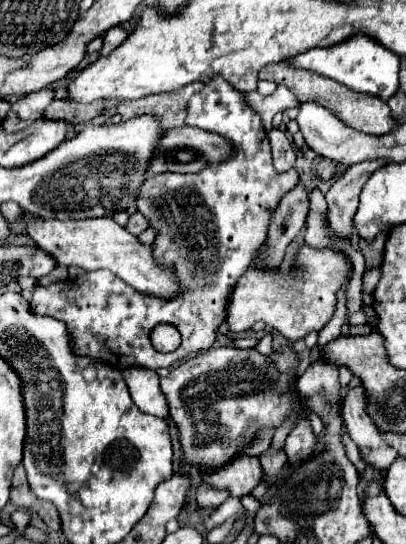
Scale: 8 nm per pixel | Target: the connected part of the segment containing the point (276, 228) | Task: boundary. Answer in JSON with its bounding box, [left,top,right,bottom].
[265,183,309,267]

